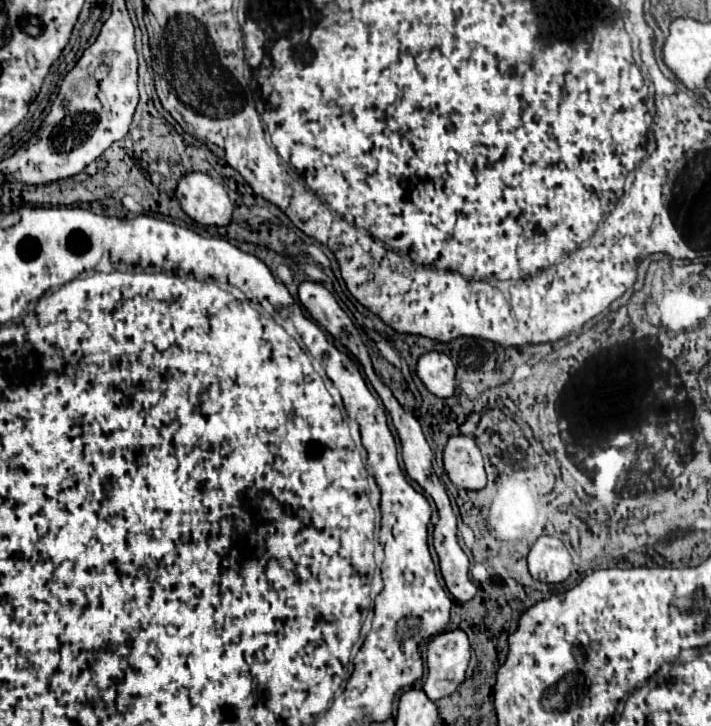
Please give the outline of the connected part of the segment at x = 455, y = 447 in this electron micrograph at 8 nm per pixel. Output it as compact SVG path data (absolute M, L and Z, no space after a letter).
M454 435L444 447L444 469L460 489L482 489L486 473L480 449L468 435Z

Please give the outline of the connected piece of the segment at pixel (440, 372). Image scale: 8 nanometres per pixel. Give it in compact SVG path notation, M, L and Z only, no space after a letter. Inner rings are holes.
M430 351L430 353L420 355L418 365L416 365L416 375L426 385L426 389L434 393L436 397L446 399L454 393L454 385L456 385L454 363L444 353Z

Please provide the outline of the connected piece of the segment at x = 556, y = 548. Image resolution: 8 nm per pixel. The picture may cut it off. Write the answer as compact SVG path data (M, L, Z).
M540 537L528 553L528 569L536 581L560 583L572 571L572 559L558 537Z

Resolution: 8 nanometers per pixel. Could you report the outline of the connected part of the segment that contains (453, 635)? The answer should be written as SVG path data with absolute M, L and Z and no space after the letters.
M454 629L436 635L428 643L428 677L422 691L430 701L438 701L452 695L464 681L464 673L470 661L470 643L464 631Z

